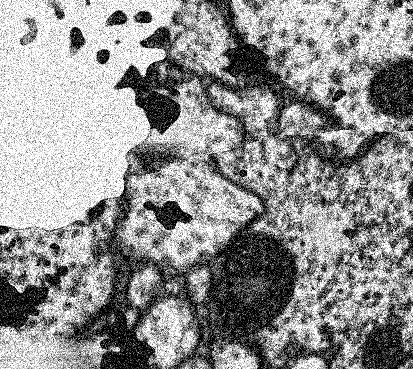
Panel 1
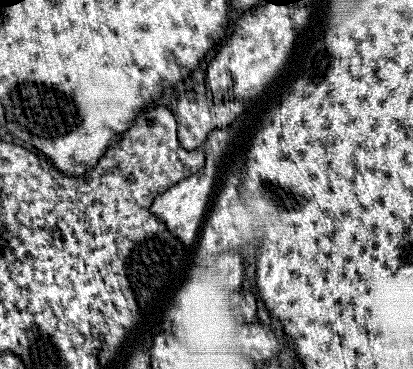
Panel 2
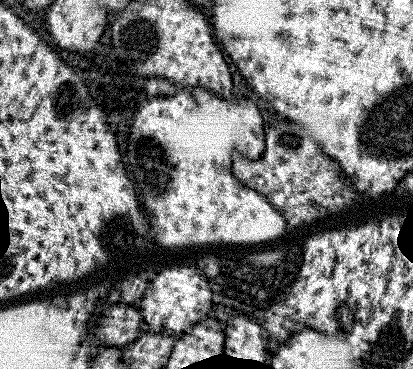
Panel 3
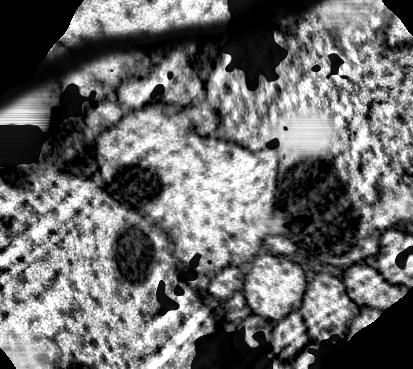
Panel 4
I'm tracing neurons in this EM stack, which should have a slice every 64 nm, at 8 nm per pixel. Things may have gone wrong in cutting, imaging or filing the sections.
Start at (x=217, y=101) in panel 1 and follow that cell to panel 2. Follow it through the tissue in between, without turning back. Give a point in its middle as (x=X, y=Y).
(x=195, y=117)

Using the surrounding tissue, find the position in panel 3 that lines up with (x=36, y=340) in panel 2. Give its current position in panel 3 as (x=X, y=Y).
(x=400, y=324)

